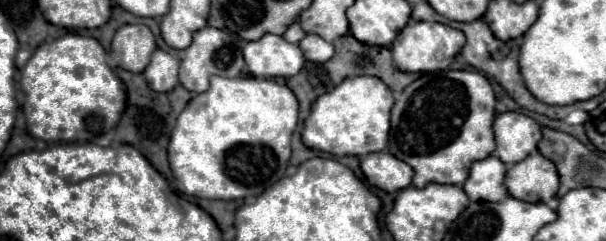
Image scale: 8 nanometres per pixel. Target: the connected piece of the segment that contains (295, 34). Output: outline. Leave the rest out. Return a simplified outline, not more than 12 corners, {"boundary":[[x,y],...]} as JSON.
{"boundary":[[292,23],[282,35],[290,43],[304,39],[300,23]]}

